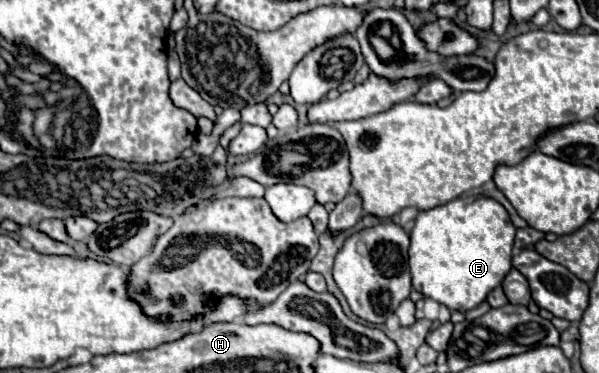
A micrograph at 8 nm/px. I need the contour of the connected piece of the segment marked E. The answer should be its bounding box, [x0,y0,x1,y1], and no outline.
[410,196,516,312]

